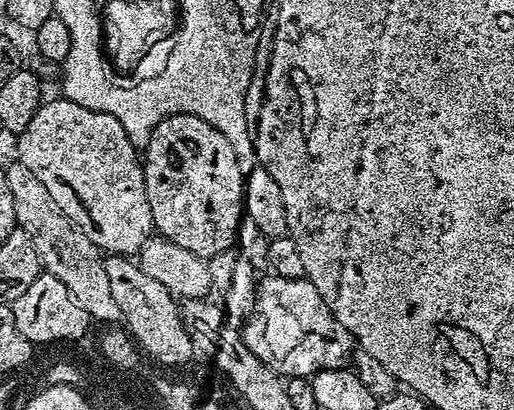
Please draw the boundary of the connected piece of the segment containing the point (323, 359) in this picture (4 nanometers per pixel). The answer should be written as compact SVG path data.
M268 274L266 278L258 280L247 324L241 327L249 352L280 377L308 378L325 369L347 367L357 350L356 341L325 305L315 286L306 277L286 279Z

